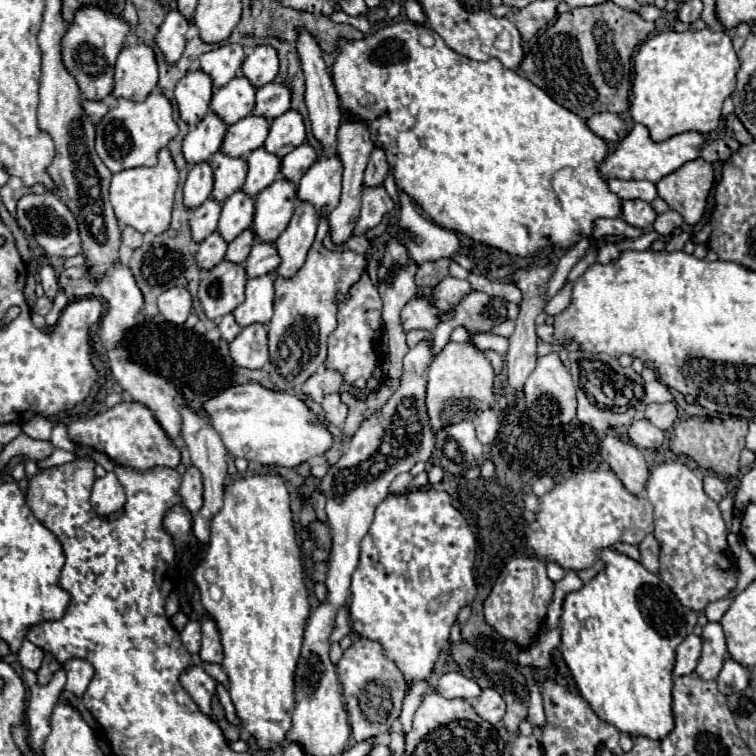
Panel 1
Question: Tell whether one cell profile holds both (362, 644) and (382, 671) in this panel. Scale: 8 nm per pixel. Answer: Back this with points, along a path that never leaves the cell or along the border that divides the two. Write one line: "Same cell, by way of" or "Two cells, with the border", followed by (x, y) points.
Same cell, by way of (378, 668)

